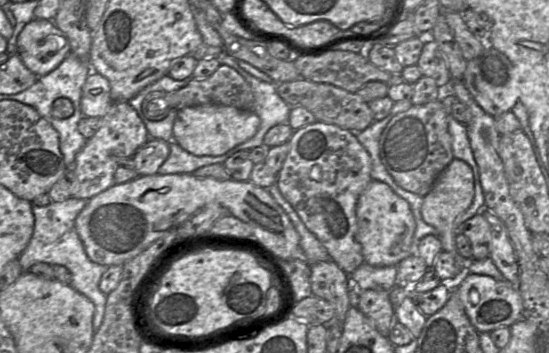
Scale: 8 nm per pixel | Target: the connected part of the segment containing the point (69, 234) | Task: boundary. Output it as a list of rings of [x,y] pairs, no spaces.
[[[69,198],[63,202],[51,202],[43,207],[33,205],[34,231],[27,247],[18,259],[23,272],[29,271],[31,266],[38,262],[66,267],[72,275],[71,286],[90,299],[95,306],[93,316],[93,331],[95,333],[100,328],[105,313],[107,295],[99,289],[99,282],[108,266],[97,264],[88,257],[77,233],[75,220],[87,203],[88,200]]]

